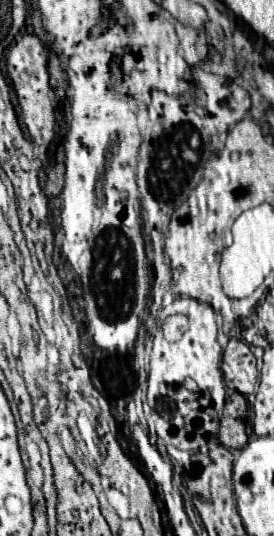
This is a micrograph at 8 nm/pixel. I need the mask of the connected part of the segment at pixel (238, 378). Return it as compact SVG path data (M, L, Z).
M230 340L224 348L224 362L222 372L226 386L248 396L258 388L258 376L256 376L256 358L250 352L248 344L242 340Z

